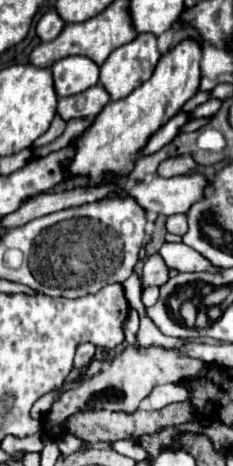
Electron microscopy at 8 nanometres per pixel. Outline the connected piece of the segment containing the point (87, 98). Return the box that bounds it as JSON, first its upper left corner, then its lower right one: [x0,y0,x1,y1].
[58,84,110,120]

